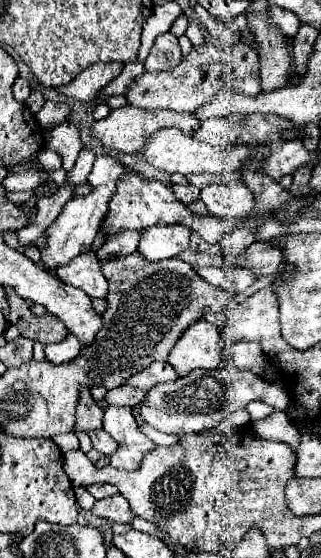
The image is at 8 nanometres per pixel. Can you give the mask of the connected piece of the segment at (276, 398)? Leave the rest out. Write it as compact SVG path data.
M227 362L217 370L197 370L189 376L177 378L175 382L157 384L141 402L141 418L159 432L183 436L215 428L233 410L243 410L255 400L265 402L277 410L285 410L291 404L289 390L281 382L267 382L259 374L239 370L235 364Z

